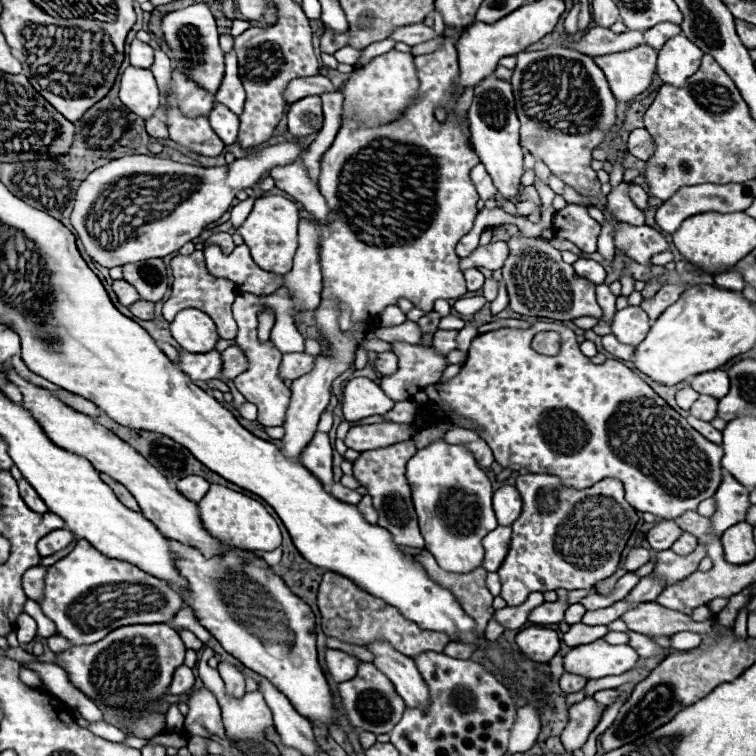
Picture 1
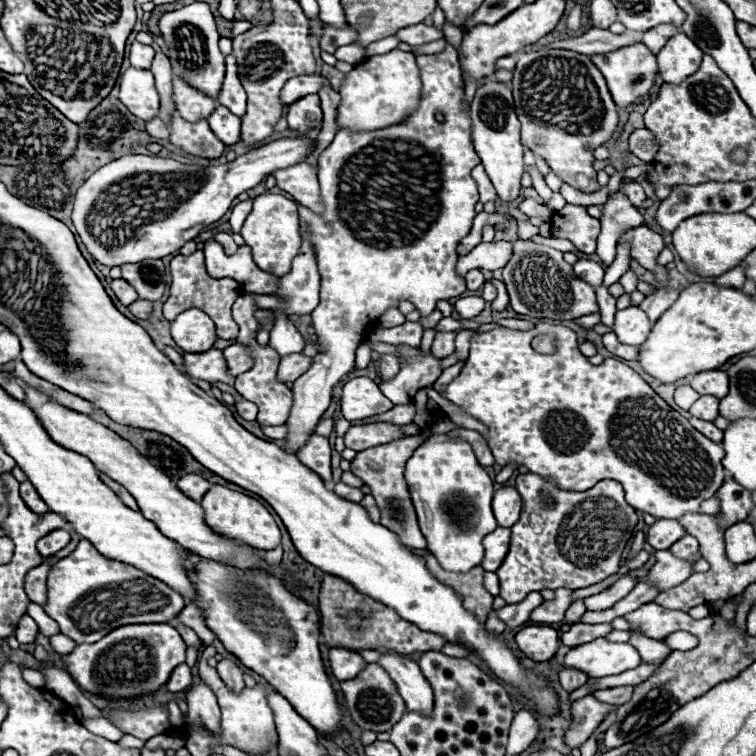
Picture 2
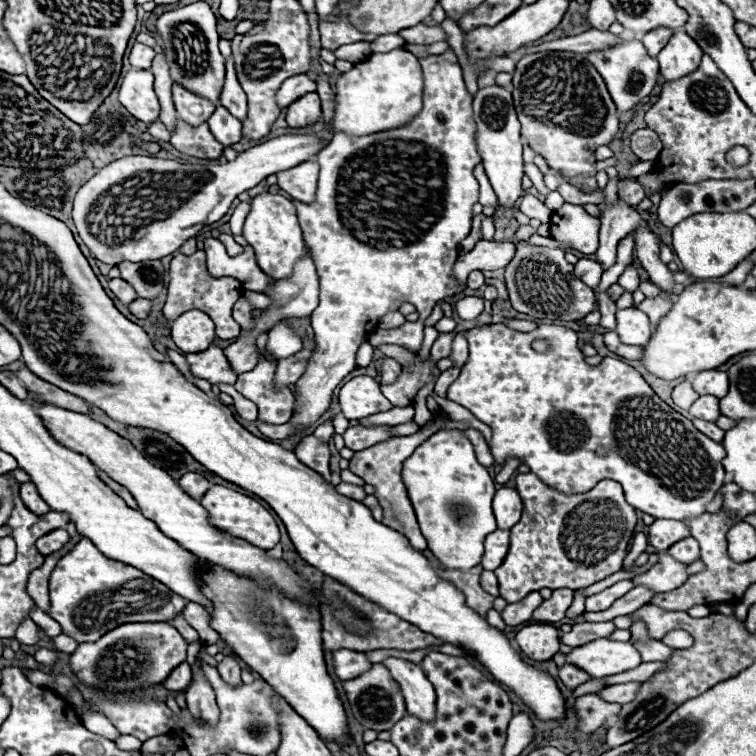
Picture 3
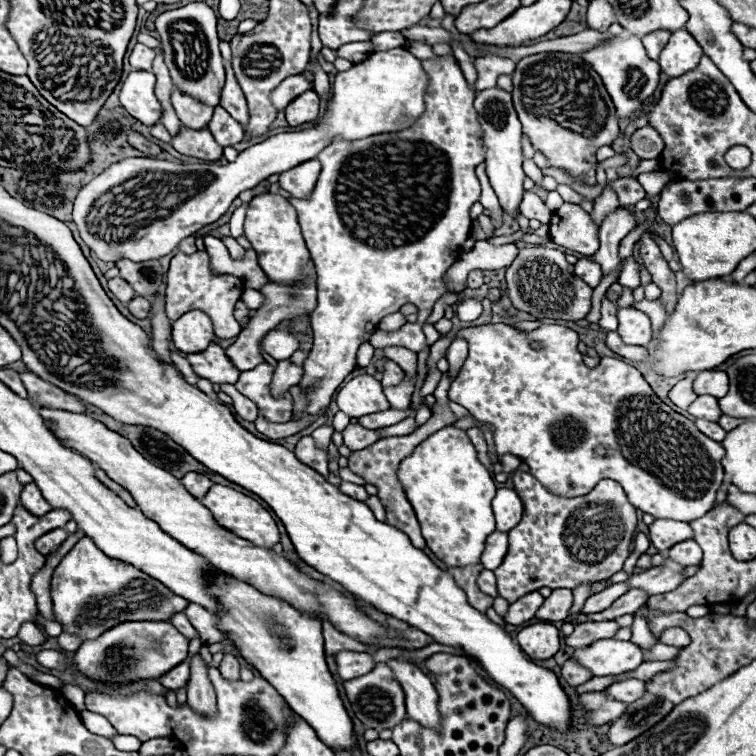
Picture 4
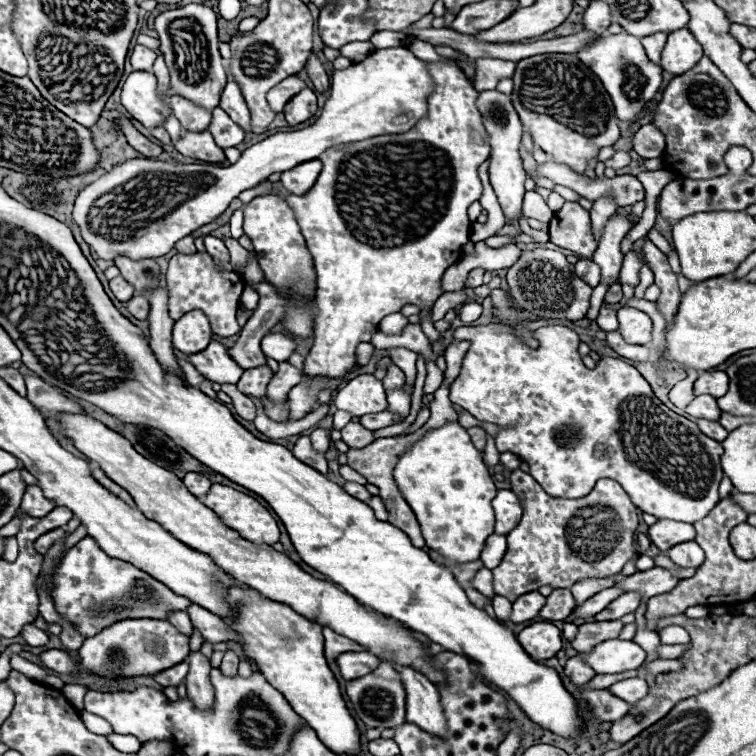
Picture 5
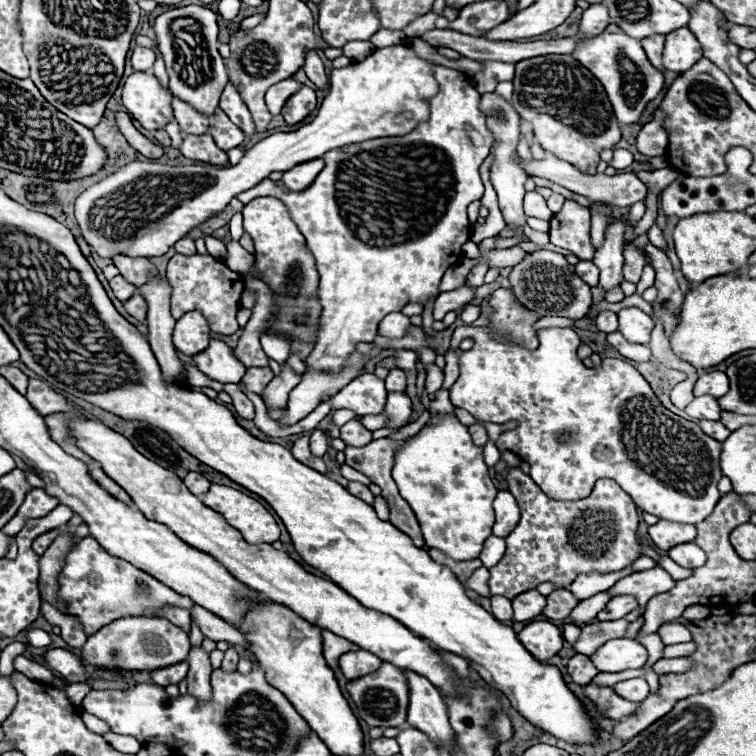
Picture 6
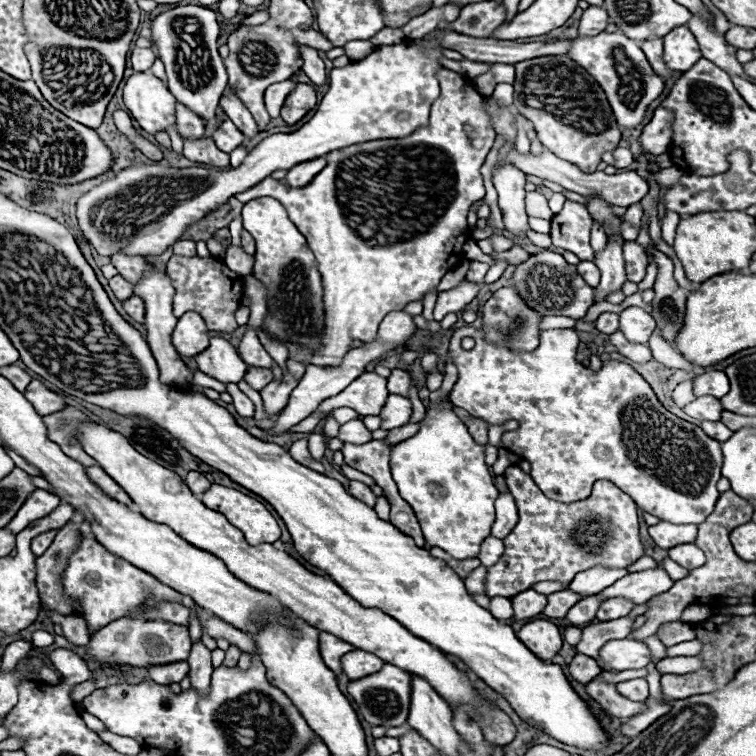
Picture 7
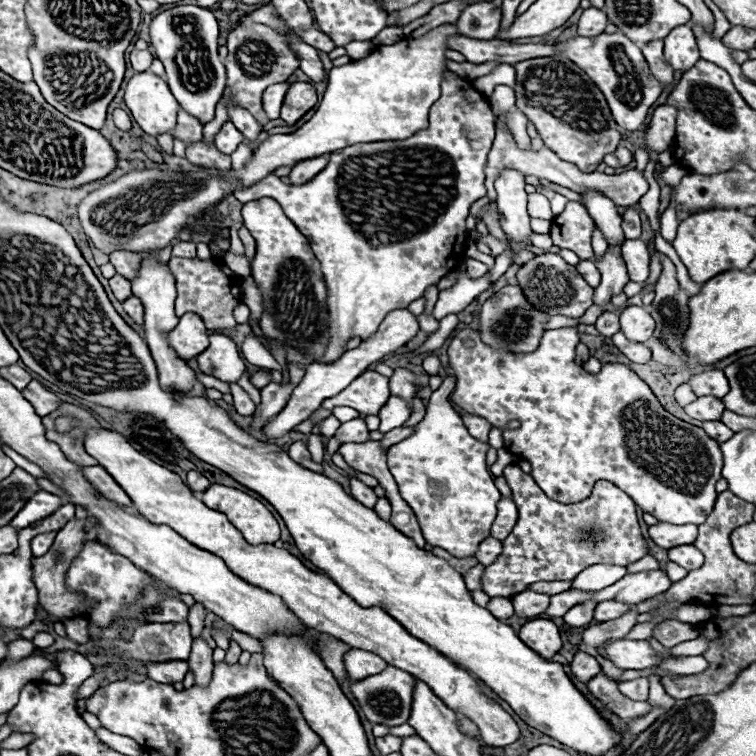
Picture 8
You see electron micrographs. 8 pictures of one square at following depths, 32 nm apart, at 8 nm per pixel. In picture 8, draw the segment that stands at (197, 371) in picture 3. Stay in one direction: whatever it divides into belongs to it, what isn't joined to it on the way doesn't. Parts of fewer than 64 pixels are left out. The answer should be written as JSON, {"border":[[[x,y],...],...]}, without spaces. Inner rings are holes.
{"border":[[[212,334],[208,350],[204,350],[204,354],[200,354],[196,360],[204,374],[210,374],[224,382],[238,382],[246,368],[238,346],[224,334]]]}

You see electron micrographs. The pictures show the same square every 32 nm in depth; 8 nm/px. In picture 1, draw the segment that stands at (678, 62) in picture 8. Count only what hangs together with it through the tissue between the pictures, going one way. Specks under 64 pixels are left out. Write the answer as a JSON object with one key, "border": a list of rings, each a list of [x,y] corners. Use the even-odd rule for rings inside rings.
{"border":[[[678,34],[670,38],[658,52],[656,72],[664,84],[684,86],[684,82],[698,70],[700,60],[702,50],[694,42],[688,42],[684,34]]]}

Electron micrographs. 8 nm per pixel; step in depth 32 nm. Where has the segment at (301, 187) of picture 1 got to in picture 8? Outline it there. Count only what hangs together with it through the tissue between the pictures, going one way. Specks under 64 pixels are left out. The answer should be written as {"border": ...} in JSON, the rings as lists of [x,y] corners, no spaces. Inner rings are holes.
{"border":[[[322,154],[322,156],[316,156],[316,158],[308,158],[304,162],[298,162],[292,172],[290,172],[290,182],[292,184],[300,184],[300,182],[306,182],[310,180],[312,176],[316,176],[328,162],[328,154]]]}

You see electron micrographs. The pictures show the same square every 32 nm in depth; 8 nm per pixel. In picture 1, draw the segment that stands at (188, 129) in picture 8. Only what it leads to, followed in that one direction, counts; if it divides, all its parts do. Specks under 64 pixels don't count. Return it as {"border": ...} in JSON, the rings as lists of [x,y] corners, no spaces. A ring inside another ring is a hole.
{"border":[[[178,70],[172,72],[172,80],[174,80],[176,102],[178,102],[184,116],[198,118],[198,116],[208,116],[210,114],[210,110],[214,106],[214,96],[212,94],[198,88],[192,80],[188,80]]]}

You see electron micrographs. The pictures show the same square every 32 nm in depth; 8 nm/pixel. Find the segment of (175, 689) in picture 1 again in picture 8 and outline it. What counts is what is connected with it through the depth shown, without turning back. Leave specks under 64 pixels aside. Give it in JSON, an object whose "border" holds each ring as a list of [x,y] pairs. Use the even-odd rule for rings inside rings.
{"border":[[[184,660],[152,662],[152,664],[146,664],[146,670],[148,670],[148,678],[152,678],[156,682],[174,684],[174,682],[184,680],[184,676],[188,672],[188,662],[184,662]]]}

